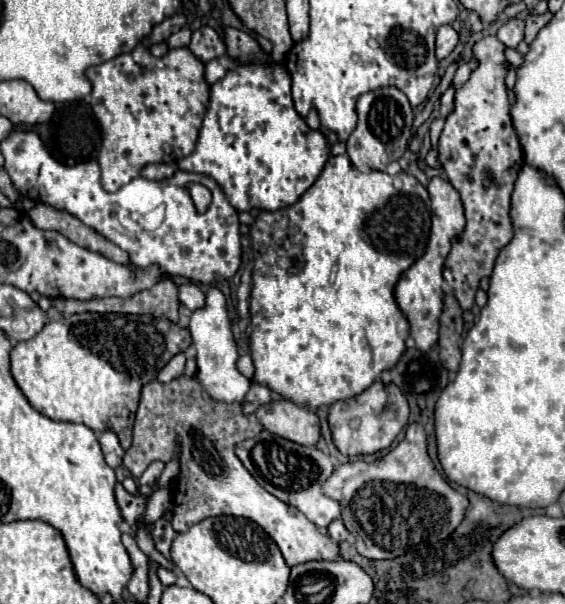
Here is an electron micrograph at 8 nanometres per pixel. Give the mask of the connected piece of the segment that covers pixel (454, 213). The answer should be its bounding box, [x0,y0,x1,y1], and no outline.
[394,178,466,352]

